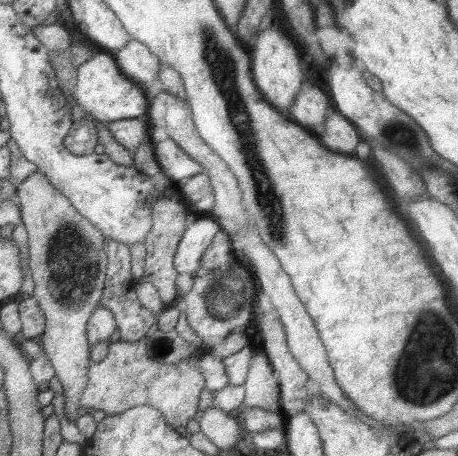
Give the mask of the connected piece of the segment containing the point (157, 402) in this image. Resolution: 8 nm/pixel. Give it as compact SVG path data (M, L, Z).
M142 337L138 343L124 343L118 339L116 343L108 345L106 357L100 363L88 365L86 387L80 395L80 407L104 411L106 415L116 415L128 411L130 407L148 405L164 415L170 429L176 431L178 427L186 427L190 419L198 419L198 395L206 389L204 377L196 369L198 359L190 357L174 365L158 365L148 359L146 343L148 339Z

